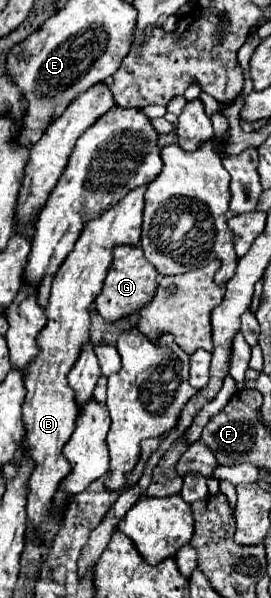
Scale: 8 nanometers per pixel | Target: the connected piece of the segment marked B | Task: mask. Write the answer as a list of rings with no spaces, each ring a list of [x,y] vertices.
[[[138,186],[128,192],[114,208],[110,208],[100,218],[86,224],[74,250],[66,256],[60,270],[52,280],[52,294],[46,306],[48,324],[38,334],[38,358],[26,370],[26,400],[22,404],[22,422],[26,422],[24,450],[34,458],[34,474],[30,474],[30,494],[26,494],[28,520],[34,528],[42,522],[52,520],[52,502],[58,492],[60,482],[70,474],[72,466],[64,458],[62,448],[68,442],[74,422],[78,416],[78,404],[74,402],[74,392],[66,380],[66,374],[80,356],[80,348],[88,342],[90,314],[88,308],[100,294],[102,282],[106,278],[104,268],[112,264],[112,250],[120,244],[138,244],[142,230],[142,210],[144,210],[146,186]]]

